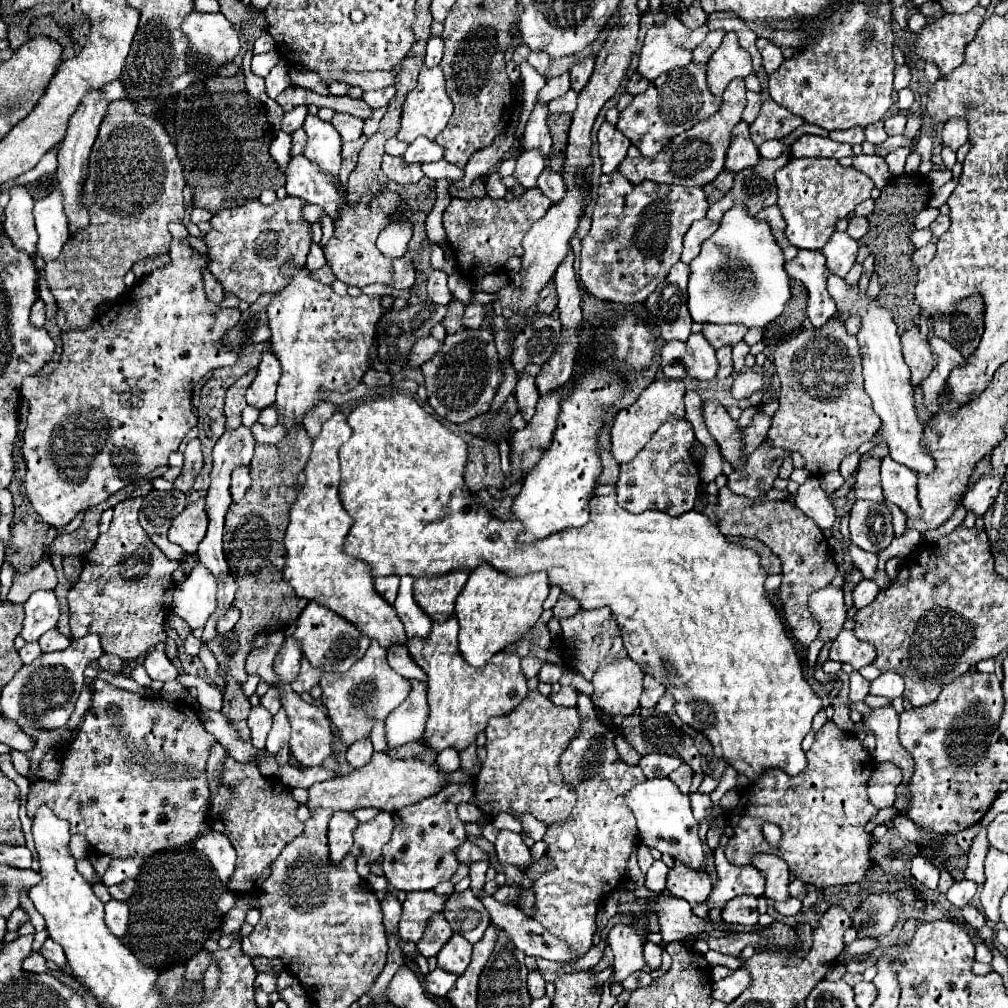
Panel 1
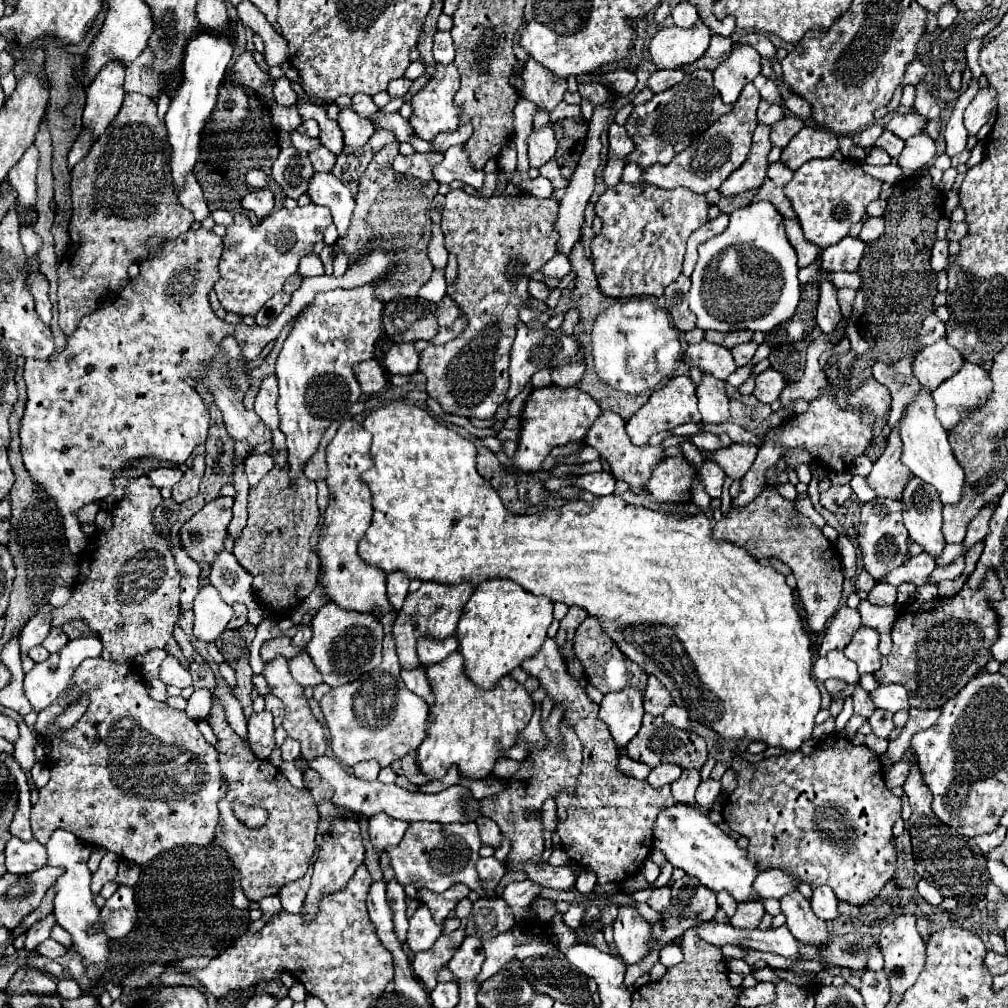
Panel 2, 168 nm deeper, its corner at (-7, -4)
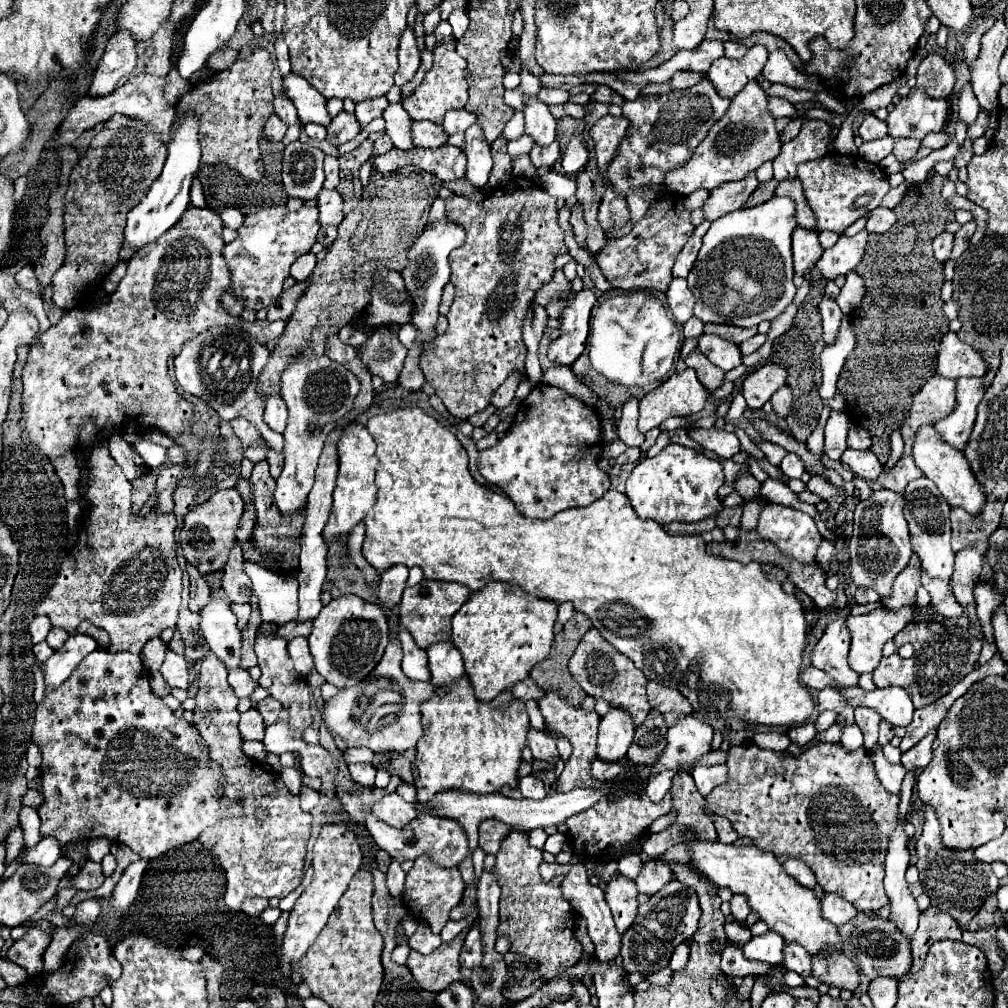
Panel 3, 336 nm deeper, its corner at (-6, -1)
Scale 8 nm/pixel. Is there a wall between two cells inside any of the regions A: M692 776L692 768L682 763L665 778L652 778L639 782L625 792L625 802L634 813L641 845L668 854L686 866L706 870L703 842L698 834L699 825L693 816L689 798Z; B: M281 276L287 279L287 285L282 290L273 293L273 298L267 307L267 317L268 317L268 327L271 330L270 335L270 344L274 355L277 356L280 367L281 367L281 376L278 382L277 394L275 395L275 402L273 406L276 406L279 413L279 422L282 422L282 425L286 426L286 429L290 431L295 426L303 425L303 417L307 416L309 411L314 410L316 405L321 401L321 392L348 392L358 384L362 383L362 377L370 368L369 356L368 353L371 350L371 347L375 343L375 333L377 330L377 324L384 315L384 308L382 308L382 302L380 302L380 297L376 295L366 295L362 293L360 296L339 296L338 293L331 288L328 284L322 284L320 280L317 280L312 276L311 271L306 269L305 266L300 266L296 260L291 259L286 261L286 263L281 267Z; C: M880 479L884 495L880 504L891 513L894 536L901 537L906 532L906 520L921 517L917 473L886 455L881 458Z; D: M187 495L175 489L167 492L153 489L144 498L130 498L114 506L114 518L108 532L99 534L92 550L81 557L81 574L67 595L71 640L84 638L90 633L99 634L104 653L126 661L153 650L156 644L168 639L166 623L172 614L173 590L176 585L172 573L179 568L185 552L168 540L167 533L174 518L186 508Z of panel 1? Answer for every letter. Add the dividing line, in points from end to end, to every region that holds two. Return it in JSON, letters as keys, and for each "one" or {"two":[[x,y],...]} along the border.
{"A":{"two":[[666,777],[683,793],[688,795]]},"B":"one","C":{"two":[[884,499],[892,502],[907,518]]},"D":{"two":[[143,498],[143,504],[138,512],[138,520],[142,529],[168,557],[179,562]]}}

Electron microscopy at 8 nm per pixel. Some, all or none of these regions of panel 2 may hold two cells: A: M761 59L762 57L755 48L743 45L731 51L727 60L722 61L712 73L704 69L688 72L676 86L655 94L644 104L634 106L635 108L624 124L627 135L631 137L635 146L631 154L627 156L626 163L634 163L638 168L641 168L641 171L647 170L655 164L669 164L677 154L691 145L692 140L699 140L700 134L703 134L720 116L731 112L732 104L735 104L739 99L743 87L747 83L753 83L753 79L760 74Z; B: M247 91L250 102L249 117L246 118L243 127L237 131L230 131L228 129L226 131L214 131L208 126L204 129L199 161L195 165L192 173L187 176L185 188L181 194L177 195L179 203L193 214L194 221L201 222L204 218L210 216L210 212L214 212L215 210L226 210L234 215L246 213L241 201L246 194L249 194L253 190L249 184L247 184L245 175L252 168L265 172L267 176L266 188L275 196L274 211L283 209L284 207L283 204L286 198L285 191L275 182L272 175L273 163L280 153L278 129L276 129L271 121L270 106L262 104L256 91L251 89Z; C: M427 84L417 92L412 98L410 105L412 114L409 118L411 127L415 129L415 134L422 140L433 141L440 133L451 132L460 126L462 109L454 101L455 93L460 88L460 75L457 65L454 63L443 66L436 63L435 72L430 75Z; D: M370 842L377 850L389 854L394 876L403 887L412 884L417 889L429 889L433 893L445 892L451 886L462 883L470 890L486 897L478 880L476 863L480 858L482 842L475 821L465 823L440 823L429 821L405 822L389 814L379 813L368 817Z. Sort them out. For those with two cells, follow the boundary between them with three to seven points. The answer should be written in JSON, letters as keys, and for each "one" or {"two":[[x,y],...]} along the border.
{"A":{"two":[[712,73],[712,85],[720,98],[725,103],[731,105]]},"B":{"two":[[192,173],[201,188],[204,201],[210,211]]},"C":"one","D":{"two":[[410,823],[406,827],[400,842],[396,845],[389,845],[386,850]]}}

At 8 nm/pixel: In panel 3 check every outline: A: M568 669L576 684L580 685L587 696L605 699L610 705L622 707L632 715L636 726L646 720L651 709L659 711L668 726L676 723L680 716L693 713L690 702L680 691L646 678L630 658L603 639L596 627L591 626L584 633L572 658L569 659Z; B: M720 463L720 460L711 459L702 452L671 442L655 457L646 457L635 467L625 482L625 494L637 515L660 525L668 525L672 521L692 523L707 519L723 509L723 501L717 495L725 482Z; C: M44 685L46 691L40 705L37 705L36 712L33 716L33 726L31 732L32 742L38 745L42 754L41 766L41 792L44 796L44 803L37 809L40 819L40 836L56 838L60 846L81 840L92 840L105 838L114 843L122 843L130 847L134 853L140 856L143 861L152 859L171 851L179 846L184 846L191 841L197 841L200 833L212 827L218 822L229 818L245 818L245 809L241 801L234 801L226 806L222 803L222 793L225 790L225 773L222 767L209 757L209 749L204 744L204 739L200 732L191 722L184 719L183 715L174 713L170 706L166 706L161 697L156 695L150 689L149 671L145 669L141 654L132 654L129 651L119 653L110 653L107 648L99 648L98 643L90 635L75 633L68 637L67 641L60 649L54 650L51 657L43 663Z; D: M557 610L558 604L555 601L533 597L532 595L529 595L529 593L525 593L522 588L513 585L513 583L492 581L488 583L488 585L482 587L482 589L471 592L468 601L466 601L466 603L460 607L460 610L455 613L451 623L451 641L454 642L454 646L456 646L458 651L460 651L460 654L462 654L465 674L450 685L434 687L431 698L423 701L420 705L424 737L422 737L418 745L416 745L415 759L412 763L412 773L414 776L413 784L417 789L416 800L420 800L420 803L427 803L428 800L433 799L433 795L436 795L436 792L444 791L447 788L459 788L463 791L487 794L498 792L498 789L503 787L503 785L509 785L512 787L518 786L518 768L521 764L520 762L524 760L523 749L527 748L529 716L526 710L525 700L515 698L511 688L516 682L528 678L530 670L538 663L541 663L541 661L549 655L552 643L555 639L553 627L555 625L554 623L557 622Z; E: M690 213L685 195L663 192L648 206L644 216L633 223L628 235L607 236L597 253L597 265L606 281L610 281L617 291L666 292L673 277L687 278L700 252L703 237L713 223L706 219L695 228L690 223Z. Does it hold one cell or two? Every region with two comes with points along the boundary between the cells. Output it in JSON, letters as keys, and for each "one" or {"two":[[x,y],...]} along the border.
{"A":{"two":[[648,679],[645,682],[646,700],[651,708]]},"B":"one","C":{"two":[[98,648],[92,650],[57,687],[47,690]]},"D":{"two":[[465,673],[474,695],[481,700],[489,700],[502,690],[510,689]]},"E":{"two":[[695,228],[675,259],[672,267],[673,276]]}}

